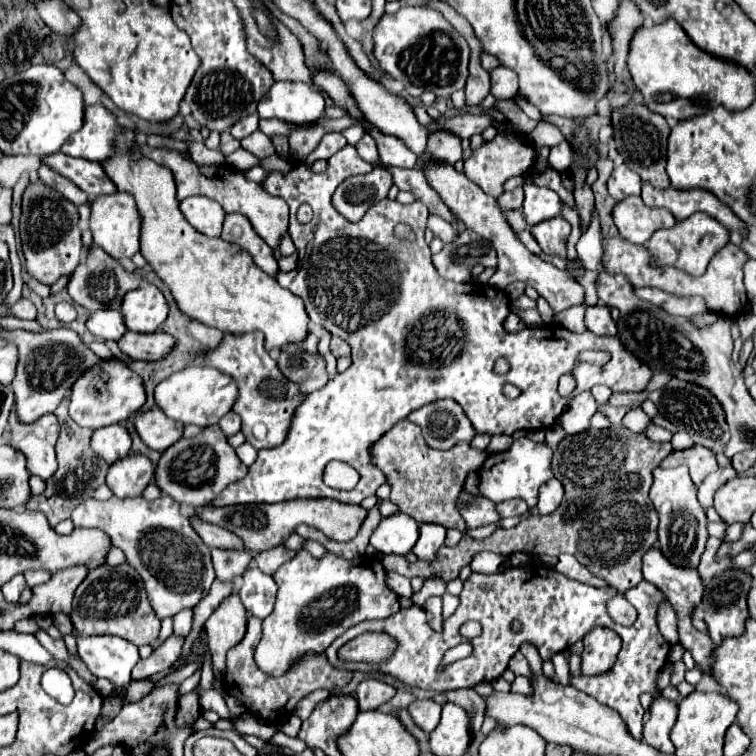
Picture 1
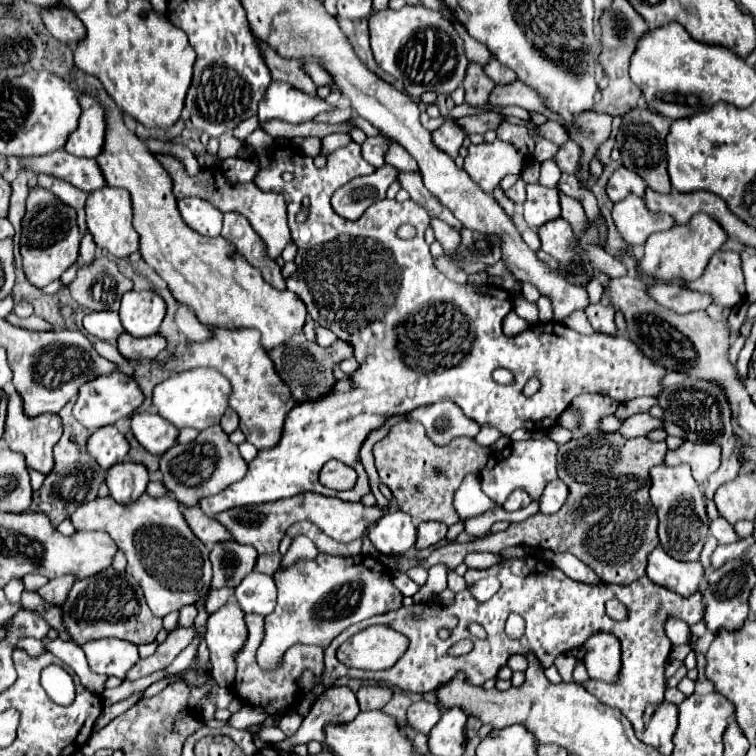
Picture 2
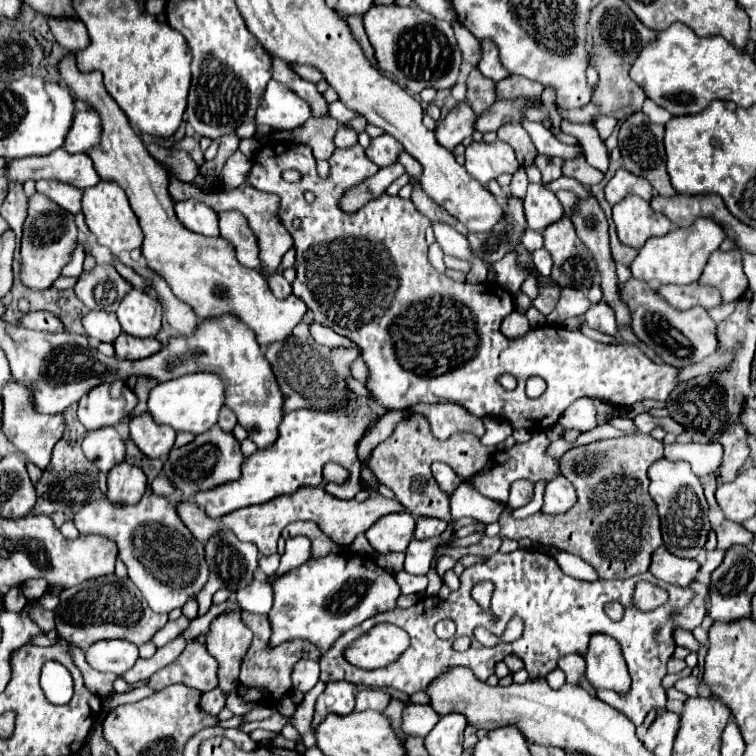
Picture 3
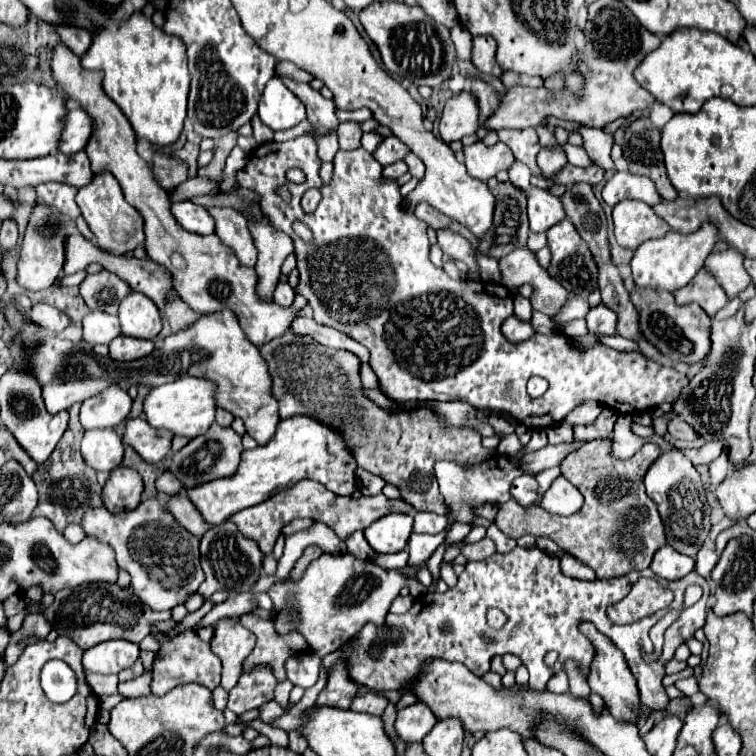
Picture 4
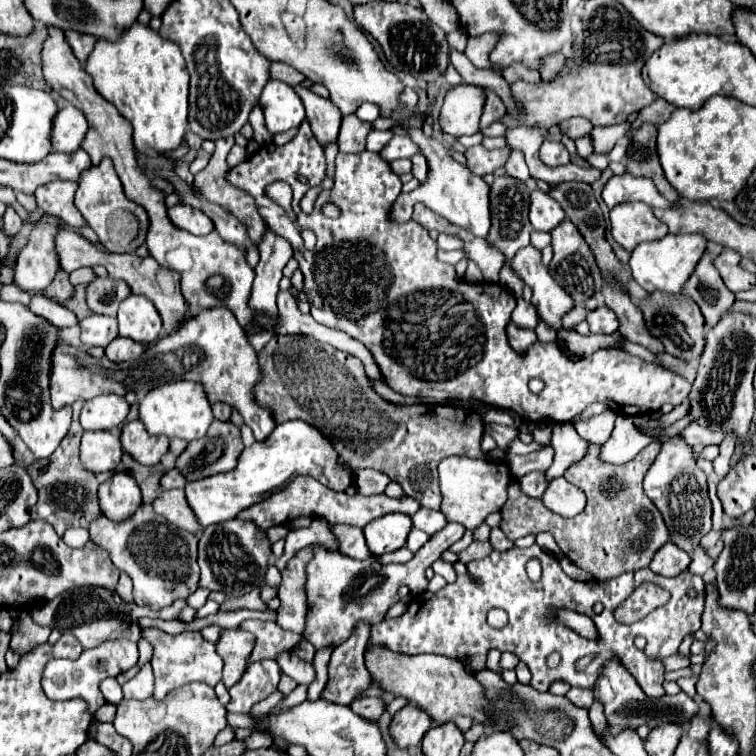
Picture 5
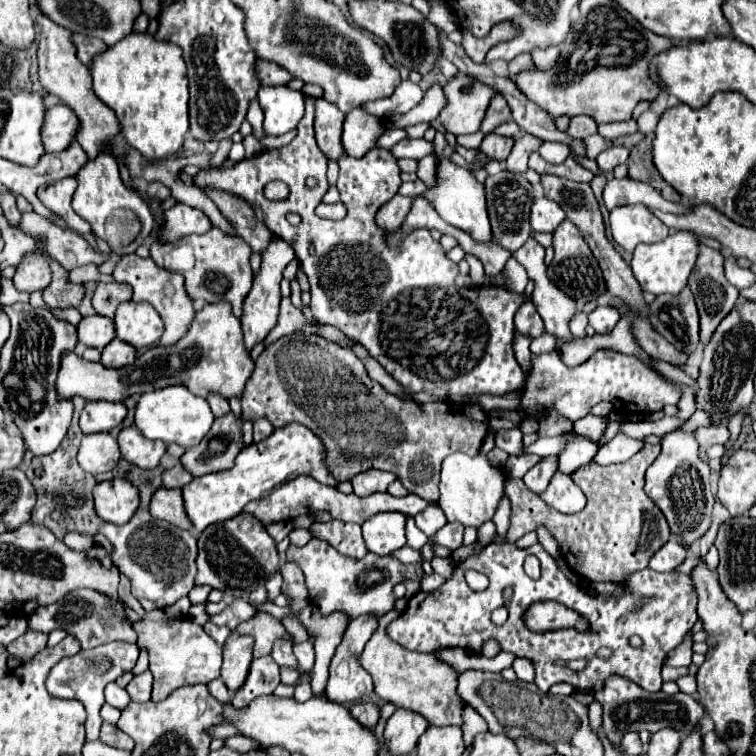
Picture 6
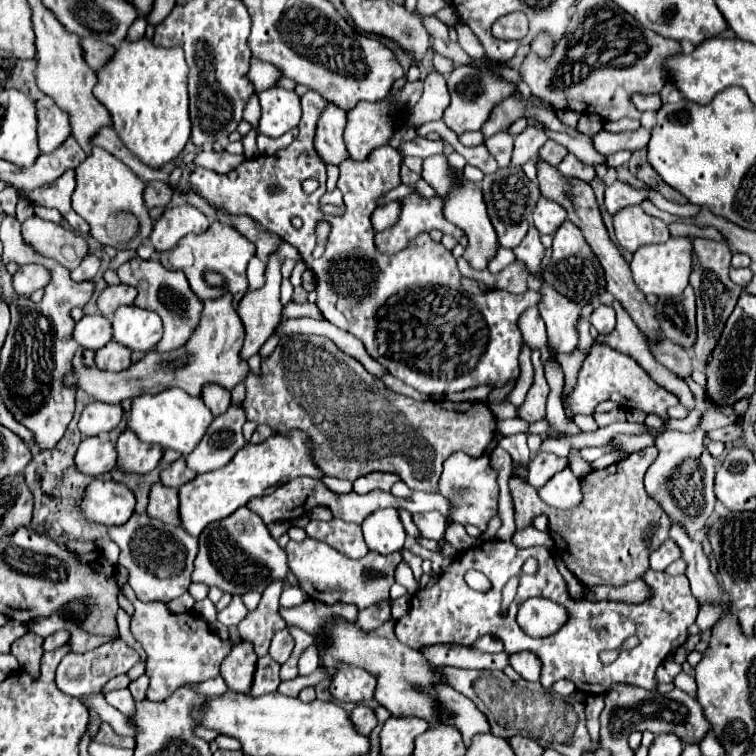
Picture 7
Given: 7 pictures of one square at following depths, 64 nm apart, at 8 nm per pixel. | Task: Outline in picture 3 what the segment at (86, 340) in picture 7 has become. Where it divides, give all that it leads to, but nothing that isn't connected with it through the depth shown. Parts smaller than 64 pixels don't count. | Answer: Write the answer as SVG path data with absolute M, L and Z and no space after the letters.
M100 310L88 312L82 324L86 328L86 336L98 342L114 342L122 334L118 318L108 312L100 312Z

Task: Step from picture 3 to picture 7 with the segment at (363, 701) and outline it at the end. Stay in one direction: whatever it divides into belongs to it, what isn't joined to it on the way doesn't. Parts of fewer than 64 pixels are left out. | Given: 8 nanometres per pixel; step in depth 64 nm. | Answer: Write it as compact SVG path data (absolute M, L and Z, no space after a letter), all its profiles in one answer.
M356 706L356 708L352 710L352 714L350 714L350 720L352 720L354 728L356 728L360 734L364 734L364 736L368 736L368 734L372 732L372 728L376 726L376 716L374 716L374 712L372 712L370 708L366 708L366 706Z

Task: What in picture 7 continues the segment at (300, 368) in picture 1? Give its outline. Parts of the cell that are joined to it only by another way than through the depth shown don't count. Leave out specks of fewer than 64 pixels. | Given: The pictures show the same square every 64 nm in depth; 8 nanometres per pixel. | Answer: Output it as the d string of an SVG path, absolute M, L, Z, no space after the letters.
M314 336L314 338L308 338L310 344L314 346L292 346L294 342L280 342L276 346L276 350L272 352L272 356L268 360L262 362L262 376L260 378L254 378L252 374L248 374L246 378L246 398L244 398L244 408L246 408L246 418L256 422L256 424L268 424L276 434L290 434L292 430L302 430L306 432L306 436L310 438L310 448L312 448L312 460L318 468L322 468L324 474L328 476L338 476L338 478L346 478L346 480L356 480L368 472L374 472L374 470L382 470L382 472L394 472L402 478L402 482L406 482L412 490L422 490L422 492L436 492L438 490L438 478L440 478L440 472L442 472L442 462L462 450L466 452L468 456L480 457L488 448L488 444L492 442L492 438L496 436L496 416L492 414L492 410L488 408L488 404L484 402L450 402L450 400L440 400L440 402L434 402L434 400L414 400L410 396L404 396L404 394L398 394L398 392L392 392L390 388L384 388L384 384L380 380L376 380L372 374L368 374L364 370L364 366L350 358L348 354L344 354L330 338L324 338L324 336Z

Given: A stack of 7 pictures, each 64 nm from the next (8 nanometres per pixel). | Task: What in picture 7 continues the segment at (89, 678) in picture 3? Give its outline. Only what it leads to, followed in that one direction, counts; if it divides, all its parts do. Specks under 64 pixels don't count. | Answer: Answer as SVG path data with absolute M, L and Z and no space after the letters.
M128 688L108 692L108 694L106 694L106 700L108 700L108 704L112 704L114 708L118 708L118 710L120 710L124 716L128 716L128 718L136 714L136 704L134 704L134 698L132 698L132 694L130 694Z

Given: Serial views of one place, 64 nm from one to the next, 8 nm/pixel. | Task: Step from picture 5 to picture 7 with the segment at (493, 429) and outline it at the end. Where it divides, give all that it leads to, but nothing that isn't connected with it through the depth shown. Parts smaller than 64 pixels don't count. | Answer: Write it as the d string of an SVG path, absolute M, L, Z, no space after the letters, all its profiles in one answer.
M514 434L514 436L502 438L500 446L514 456L514 476L526 482L528 462L530 462L530 450L526 444L526 434Z

